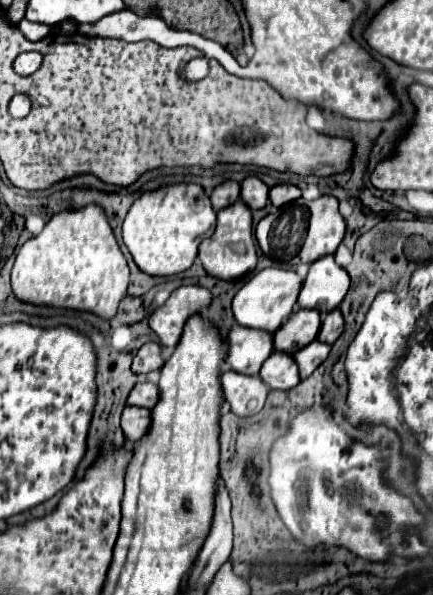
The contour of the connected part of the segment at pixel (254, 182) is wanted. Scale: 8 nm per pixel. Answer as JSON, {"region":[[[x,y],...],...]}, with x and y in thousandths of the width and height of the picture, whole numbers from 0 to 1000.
{"region":[[[589,294],[566,297],[566,304],[557,308],[557,334],[575,345],[575,351],[612,348],[617,328],[621,328],[621,314]]]}

